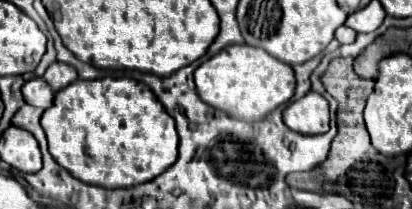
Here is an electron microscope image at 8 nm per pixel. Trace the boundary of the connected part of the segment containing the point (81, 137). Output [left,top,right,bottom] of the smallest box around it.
[42,78,178,188]

